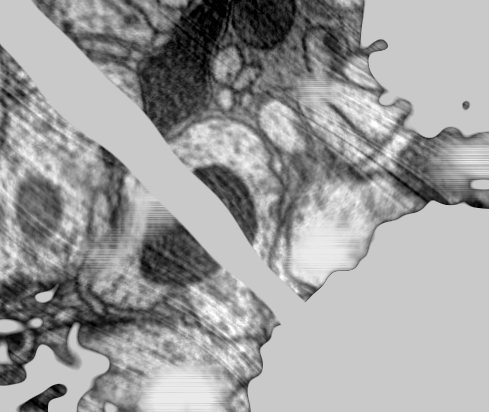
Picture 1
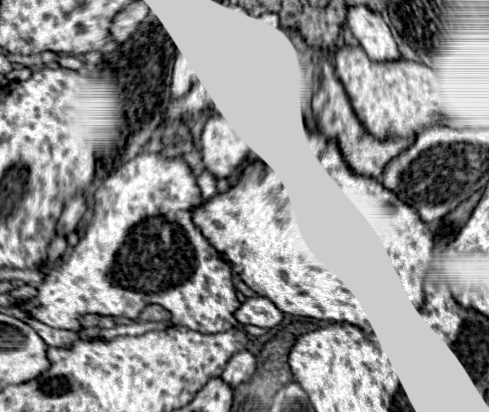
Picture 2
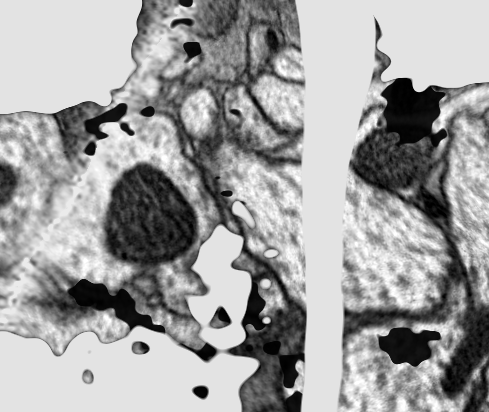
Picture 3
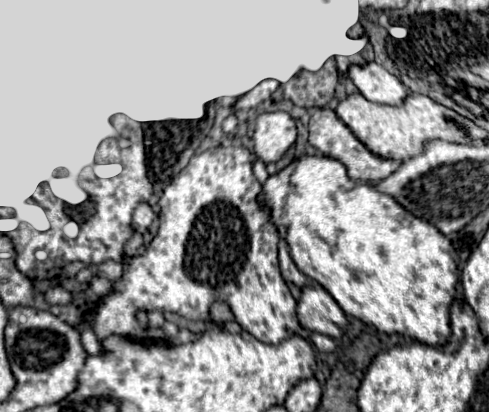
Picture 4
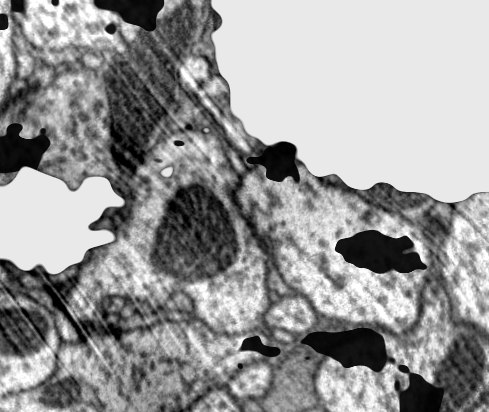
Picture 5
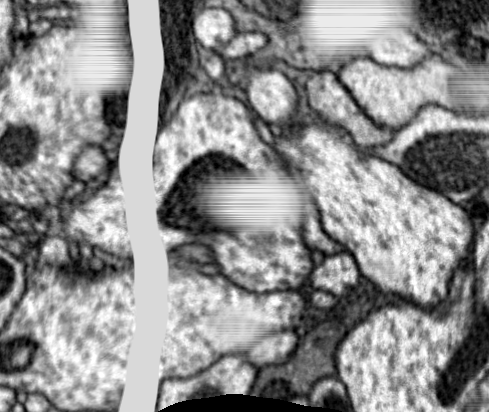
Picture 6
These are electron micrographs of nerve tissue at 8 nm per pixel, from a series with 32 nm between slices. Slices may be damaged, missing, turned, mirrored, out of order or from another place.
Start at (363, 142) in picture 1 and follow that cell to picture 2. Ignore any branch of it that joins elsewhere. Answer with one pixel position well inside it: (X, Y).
(369, 159)

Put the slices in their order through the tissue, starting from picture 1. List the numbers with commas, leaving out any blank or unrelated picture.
1, 3, 6, 4, 5, 2

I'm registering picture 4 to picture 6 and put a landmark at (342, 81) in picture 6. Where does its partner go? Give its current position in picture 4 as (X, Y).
(341, 117)

